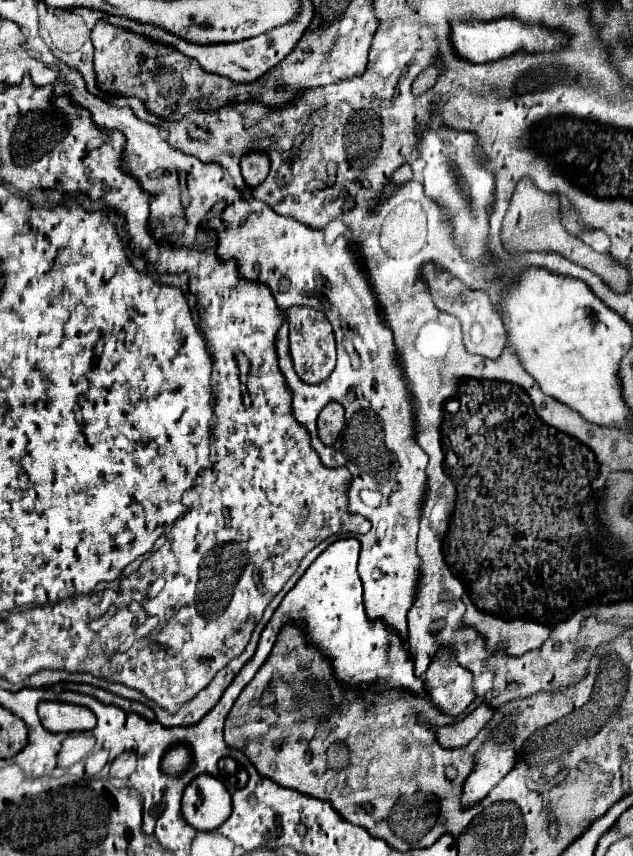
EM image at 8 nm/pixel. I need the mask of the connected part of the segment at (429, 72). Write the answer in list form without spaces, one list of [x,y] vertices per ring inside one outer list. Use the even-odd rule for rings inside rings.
[[[435,67],[425,69],[425,71],[419,75],[419,79],[415,79],[415,83],[413,83],[413,93],[425,93],[425,89],[429,89],[429,85],[433,85],[433,83],[437,81],[437,77],[439,77],[439,69],[435,69]]]

